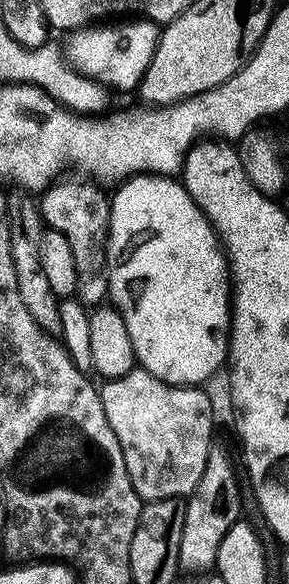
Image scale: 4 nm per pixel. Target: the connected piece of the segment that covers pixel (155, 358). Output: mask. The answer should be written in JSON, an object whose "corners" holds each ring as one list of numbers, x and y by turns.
{"corners":[[140,175,129,177,114,190,111,203,111,234,107,237,107,278,109,279,109,301,118,309,125,327,129,327,129,339,133,339,135,360,142,368,148,369,157,379,170,385,202,386,219,368,224,368,229,357,229,334,231,331,231,302,233,300,233,282,229,272,226,252,215,233,215,228,207,221,206,215,197,207,197,203,184,187,171,175]]}

